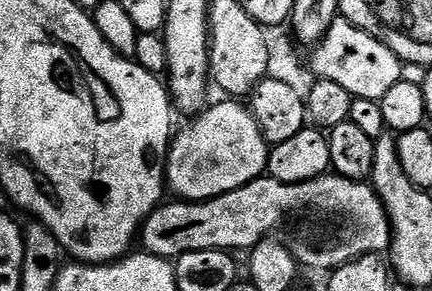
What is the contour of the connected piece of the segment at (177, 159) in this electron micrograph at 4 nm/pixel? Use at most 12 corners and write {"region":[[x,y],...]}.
{"region":[[222,98],[173,137],[166,182],[186,202],[259,179],[271,145]]}

